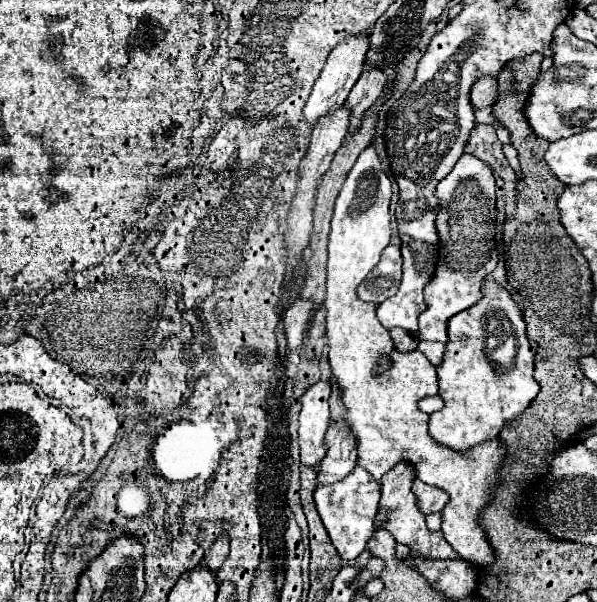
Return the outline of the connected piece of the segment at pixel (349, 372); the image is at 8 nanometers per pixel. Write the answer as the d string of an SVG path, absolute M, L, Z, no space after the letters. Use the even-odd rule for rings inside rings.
M368 145L356 159L354 167L350 169L342 191L336 199L334 217L332 217L332 231L328 241L328 281L326 281L326 335L330 341L330 353L328 361L334 373L336 383L342 387L342 401L348 409L346 425L356 433L358 441L358 465L364 467L376 481L382 479L386 471L390 471L396 463L408 463L414 467L416 479L420 477L424 483L444 489L450 495L450 503L442 510L442 533L444 539L454 547L454 551L464 557L468 563L486 567L496 561L494 549L488 543L488 537L480 525L482 511L492 503L494 493L500 483L500 469L506 459L508 447L498 437L488 443L480 443L476 447L470 447L468 451L452 451L450 447L444 447L432 439L428 433L428 415L418 409L418 401L428 395L438 393L438 377L436 369L428 363L428 359L420 351L412 353L400 353L394 349L392 339L388 335L388 329L382 327L382 323L376 317L374 303L364 303L356 295L356 287L364 281L364 277L376 267L380 261L382 251L388 247L392 237L390 227L390 199L392 199L392 183L382 167L382 161L372 145ZM382 355L392 355L392 369L384 375L372 375L372 369L376 367L376 361Z

